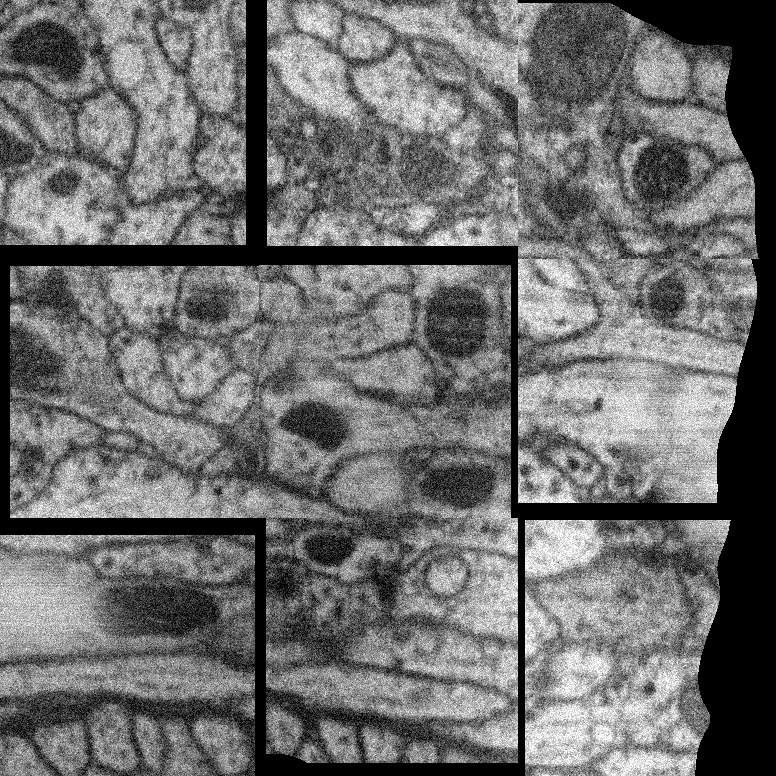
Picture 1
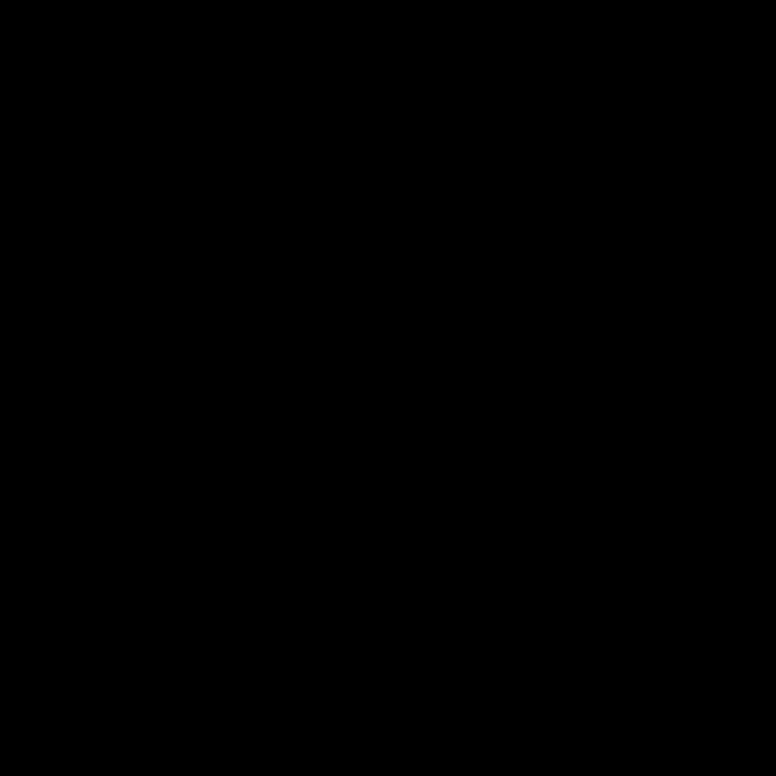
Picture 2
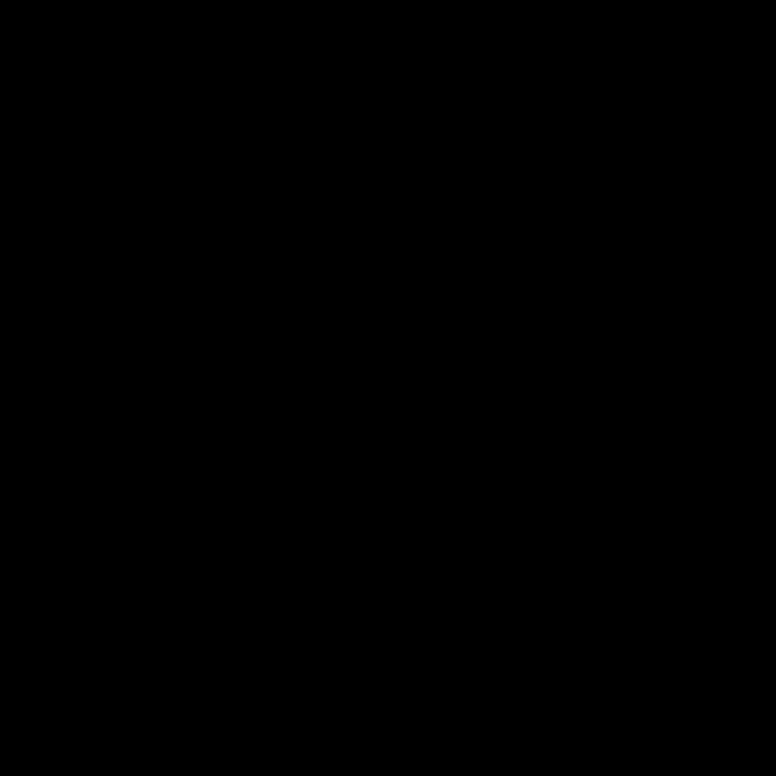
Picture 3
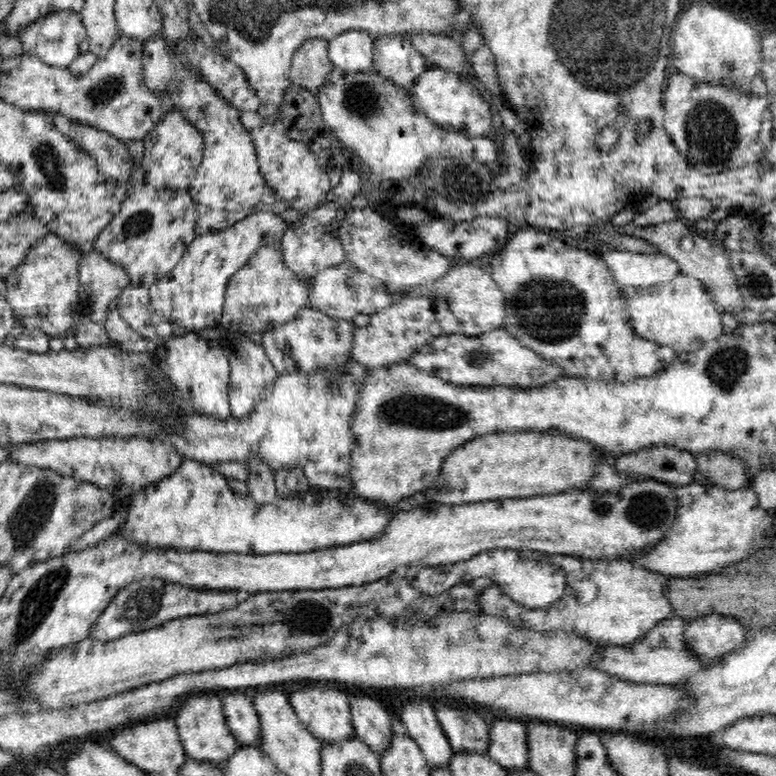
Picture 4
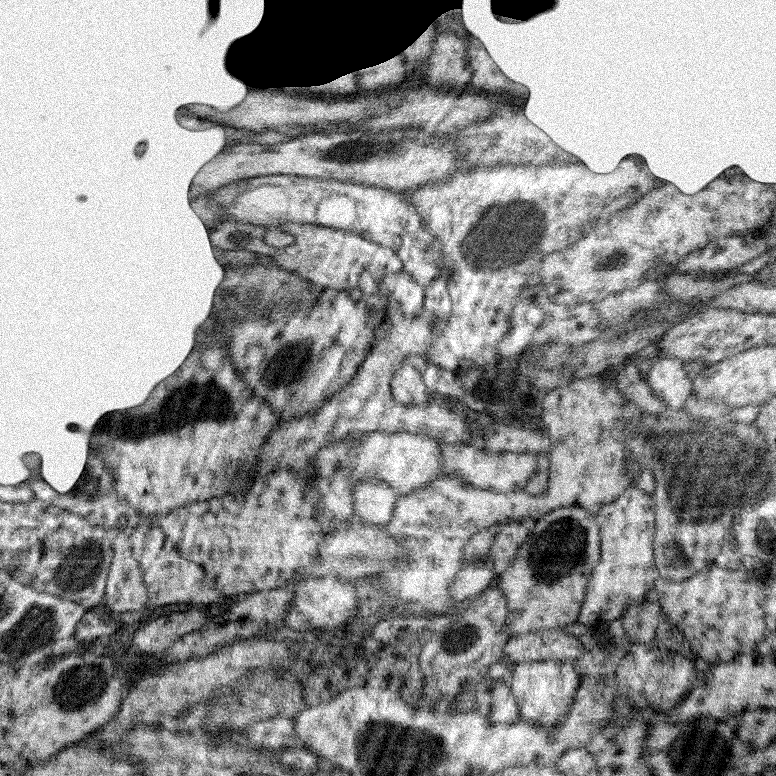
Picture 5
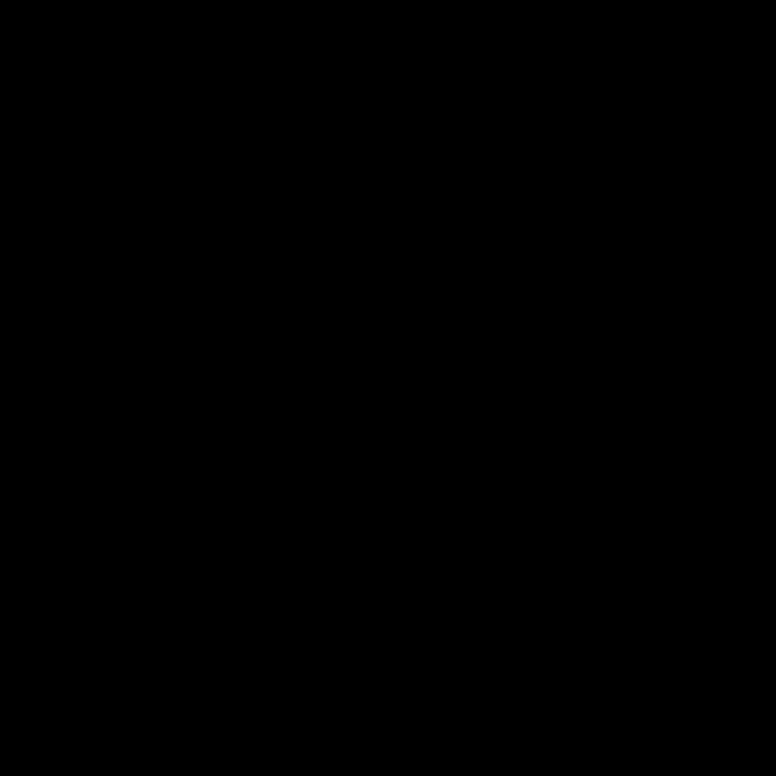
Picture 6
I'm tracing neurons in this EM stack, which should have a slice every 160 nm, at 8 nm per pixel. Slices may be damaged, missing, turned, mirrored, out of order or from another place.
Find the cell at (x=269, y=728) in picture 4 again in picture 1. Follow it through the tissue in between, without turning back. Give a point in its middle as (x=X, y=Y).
(x=185, y=771)

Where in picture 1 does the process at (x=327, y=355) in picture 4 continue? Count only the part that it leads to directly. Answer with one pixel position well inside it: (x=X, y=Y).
(x=252, y=350)

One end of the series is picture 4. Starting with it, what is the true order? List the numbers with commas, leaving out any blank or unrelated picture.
4, 1, 5

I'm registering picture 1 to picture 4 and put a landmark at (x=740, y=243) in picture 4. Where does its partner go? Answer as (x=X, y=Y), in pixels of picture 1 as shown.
(x=658, y=264)

